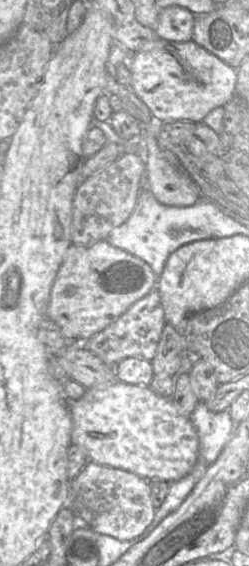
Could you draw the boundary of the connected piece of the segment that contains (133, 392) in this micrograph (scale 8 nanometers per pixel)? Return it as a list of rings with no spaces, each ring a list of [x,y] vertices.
[[[115,381],[104,387],[86,390],[77,401],[71,402],[71,442],[79,446],[89,461],[122,469],[150,480],[167,483],[185,477],[194,467],[199,451],[199,438],[189,417],[181,415],[170,398],[159,396],[149,386]]]

